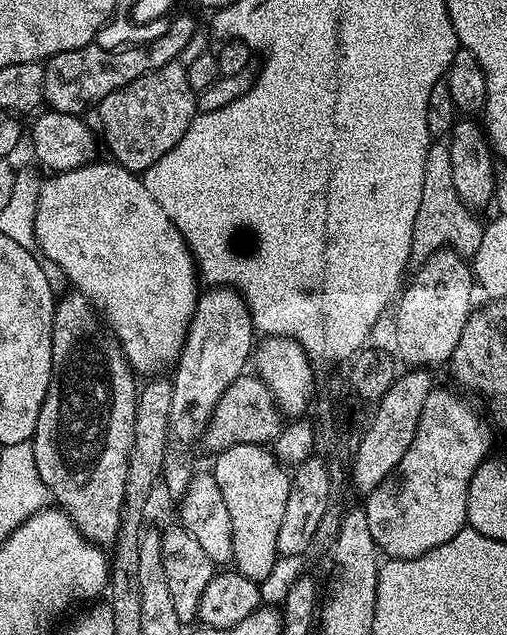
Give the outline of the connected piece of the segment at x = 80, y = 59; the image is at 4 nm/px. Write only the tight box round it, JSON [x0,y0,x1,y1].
[42,44,146,115]

